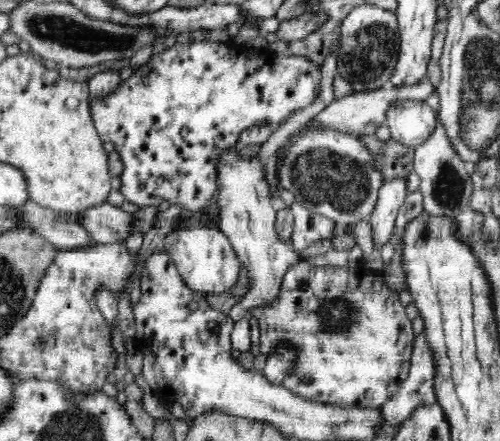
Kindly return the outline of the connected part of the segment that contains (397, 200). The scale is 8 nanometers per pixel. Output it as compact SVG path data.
M404 176L386 180L380 187L378 203L370 217L372 239L376 249L381 250L393 234L398 209L403 207L406 197L408 197L408 183Z

